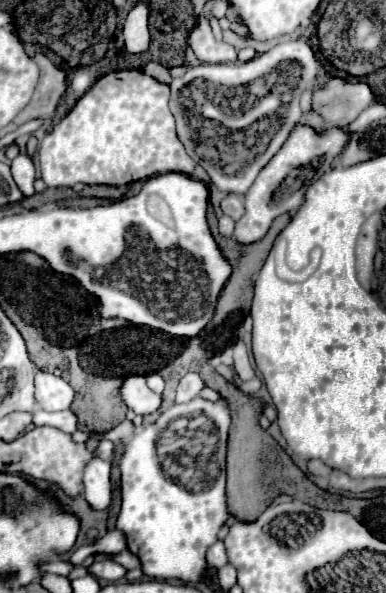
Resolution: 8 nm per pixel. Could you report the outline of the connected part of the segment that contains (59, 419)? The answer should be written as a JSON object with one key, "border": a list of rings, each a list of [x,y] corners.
{"border":[[[36,410],[34,412],[34,424],[48,424],[48,426],[56,426],[62,432],[76,432],[78,430],[78,416],[72,410],[64,410],[64,412],[46,412],[46,410]]]}

